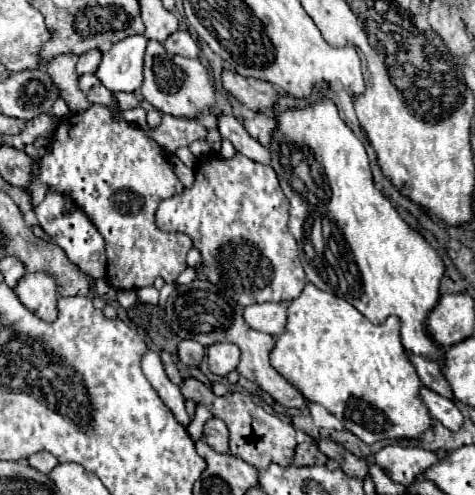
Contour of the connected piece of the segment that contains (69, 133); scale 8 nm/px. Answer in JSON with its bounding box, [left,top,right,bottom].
[38,99,192,289]

